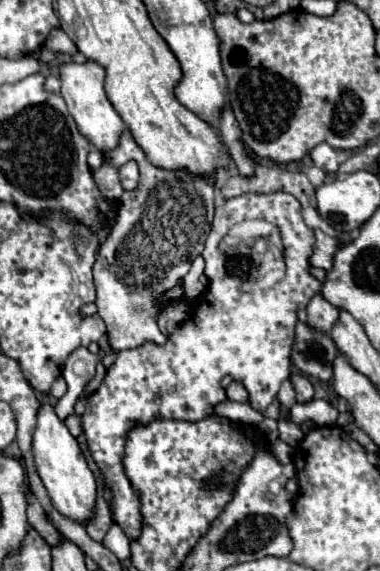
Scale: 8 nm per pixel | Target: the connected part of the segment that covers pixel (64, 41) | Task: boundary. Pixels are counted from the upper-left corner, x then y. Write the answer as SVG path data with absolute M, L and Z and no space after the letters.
M54 29L44 43L44 47L49 48L55 52L74 55L78 50L62 29Z

